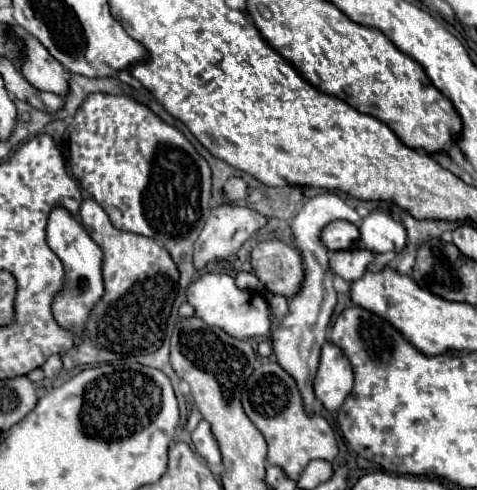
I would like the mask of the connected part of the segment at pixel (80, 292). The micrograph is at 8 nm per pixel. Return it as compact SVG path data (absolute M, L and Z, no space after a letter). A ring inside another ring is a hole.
M56 205L48 217L46 241L48 241L48 247L60 257L60 261L64 263L64 269L66 269L66 287L54 299L52 313L62 327L72 327L72 329L80 331L88 319L90 309L104 293L102 269L100 269L102 267L102 251L90 239L90 235L82 227L82 223L62 205Z

